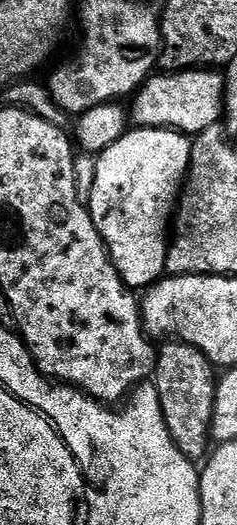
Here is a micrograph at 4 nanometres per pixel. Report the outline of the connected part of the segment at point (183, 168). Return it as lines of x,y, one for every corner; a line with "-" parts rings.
134,127
125,133
123,138
119,138
119,142
115,142
106,152
97,156
97,169
95,170
95,186
91,190
91,194
87,198
87,207
90,214
93,215
95,226
99,230
99,234
105,243
105,249
109,252
109,257
113,259
113,264
117,268
117,273
125,279
125,284
130,290
148,289
157,283
166,275
165,259
169,253
169,241
171,239
171,221
174,219
179,197
183,191
185,177
189,175
189,163
191,162
191,150
193,149
193,141
186,133
175,132
171,128
139,128

